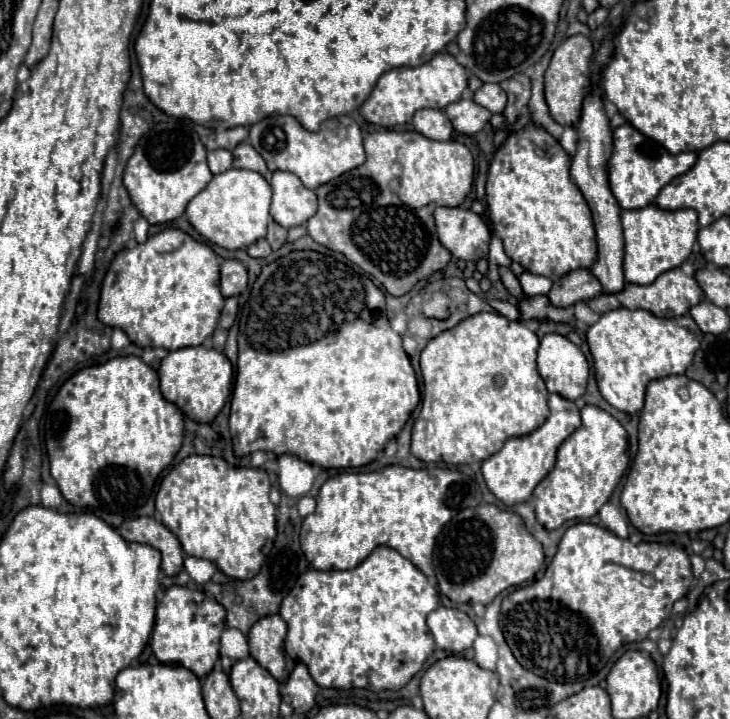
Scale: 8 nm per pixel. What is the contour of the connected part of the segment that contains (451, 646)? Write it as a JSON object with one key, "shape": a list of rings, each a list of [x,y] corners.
{"shape":[[[439,605],[435,611],[427,615],[427,625],[433,633],[437,647],[449,653],[465,651],[479,635],[475,623],[469,619],[467,613],[443,605]]]}

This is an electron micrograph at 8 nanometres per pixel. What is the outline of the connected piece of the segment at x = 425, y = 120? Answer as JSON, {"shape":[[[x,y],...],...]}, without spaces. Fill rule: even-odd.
{"shape":[[[419,109],[413,115],[413,129],[433,141],[447,141],[453,133],[453,125],[443,109]]]}

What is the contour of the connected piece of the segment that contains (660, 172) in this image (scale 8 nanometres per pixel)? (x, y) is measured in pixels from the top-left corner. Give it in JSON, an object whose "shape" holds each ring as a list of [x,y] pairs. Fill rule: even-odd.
{"shape":[[[625,123],[613,131],[613,155],[609,159],[609,185],[621,209],[641,209],[651,205],[659,191],[675,177],[687,173],[697,161],[697,153],[685,151],[671,155],[661,143],[651,141],[633,125]]]}

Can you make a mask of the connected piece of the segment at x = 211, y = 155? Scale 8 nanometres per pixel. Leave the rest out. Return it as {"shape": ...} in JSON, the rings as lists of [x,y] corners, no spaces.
{"shape":[[[215,149],[215,151],[209,151],[207,153],[207,163],[209,163],[209,169],[211,173],[223,173],[227,169],[231,169],[233,165],[233,155],[229,149]]]}

